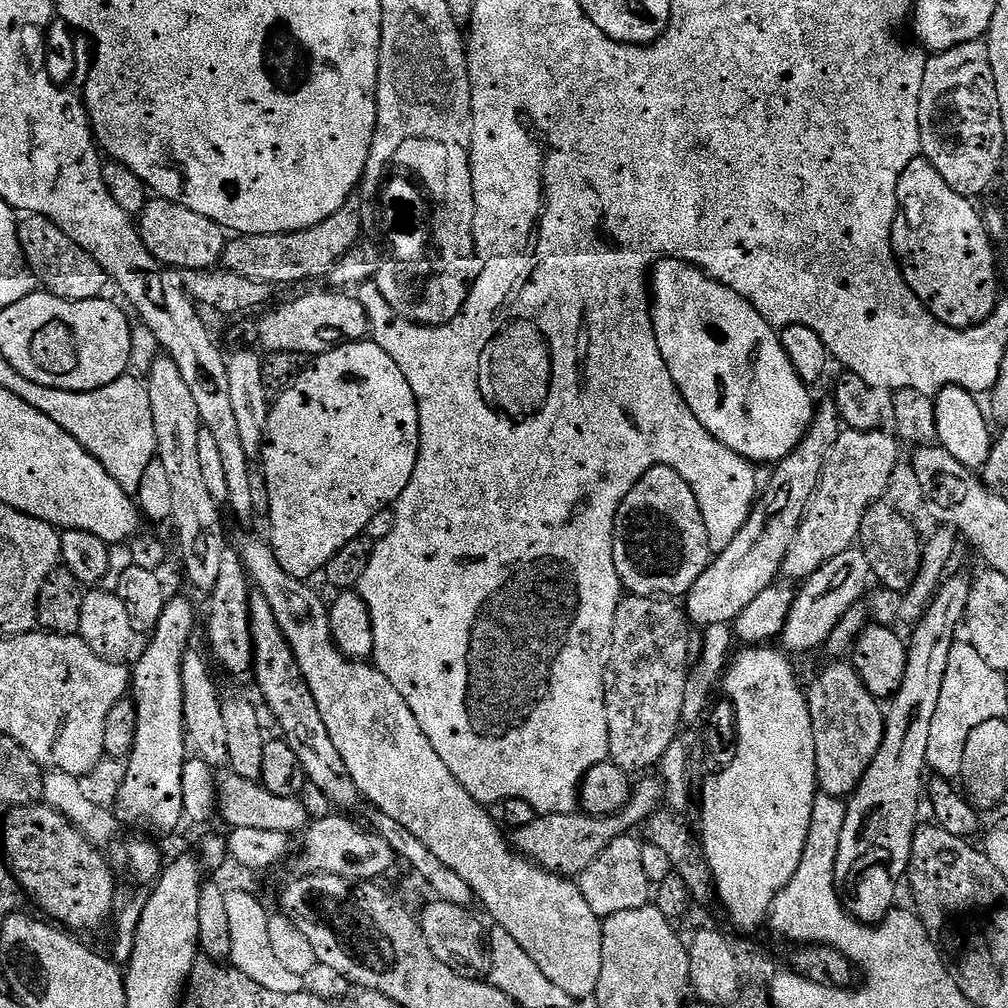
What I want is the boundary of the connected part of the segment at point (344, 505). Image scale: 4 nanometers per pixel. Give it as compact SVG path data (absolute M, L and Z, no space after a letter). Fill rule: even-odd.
M371 339L357 340L355 344L340 344L315 357L301 372L300 377L294 381L287 390L275 397L268 423L268 438L262 453L264 460L264 473L262 479L269 490L269 512L267 523L272 523L272 536L270 543L278 566L286 570L294 578L305 582L311 581L315 572L323 573L328 567L330 558L346 546L346 542L357 540L369 530L368 523L383 510L384 507L395 505L396 499L406 490L410 478L416 469L416 463L420 460L420 415L414 398L414 390L410 382L406 382L406 374L398 366L394 358L382 346L378 346Z

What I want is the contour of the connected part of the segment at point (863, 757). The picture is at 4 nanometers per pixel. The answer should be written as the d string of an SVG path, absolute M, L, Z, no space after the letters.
M828 662L824 669L816 676L812 685L807 685L806 695L808 709L814 726L814 758L816 759L816 783L819 791L825 796L837 798L851 797L852 793L862 782L866 770L874 762L878 750L882 746L886 712L881 701L866 690L862 678L856 673L851 663Z

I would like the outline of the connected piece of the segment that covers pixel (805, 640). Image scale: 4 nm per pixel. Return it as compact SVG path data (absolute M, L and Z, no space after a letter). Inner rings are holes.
M861 547L847 548L842 554L830 558L830 562L826 562L811 578L799 585L796 601L790 608L790 618L786 618L782 637L783 651L793 654L792 652L812 652L815 648L823 649L828 643L830 634L834 634L834 626L838 626L838 622L842 622L842 618L846 618L846 614L855 604L861 603L865 599L863 596L868 592L868 583L872 584L873 580L870 562L867 561L866 554Z

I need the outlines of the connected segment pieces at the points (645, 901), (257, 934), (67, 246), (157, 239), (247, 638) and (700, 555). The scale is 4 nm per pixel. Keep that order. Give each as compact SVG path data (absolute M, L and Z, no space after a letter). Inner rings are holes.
M629 834L611 840L606 850L602 850L602 854L598 854L598 858L594 858L594 862L590 862L590 866L586 866L586 870L578 877L582 898L586 898L590 910L594 910L594 914L598 917L607 918L614 914L622 914L624 910L647 908L653 899L654 885L646 878L646 870L642 866L644 844L636 841L634 837L635 835Z
M231 892L226 895L226 911L230 917L230 964L246 978L254 978L258 986L274 990L274 994L298 994L305 991L305 977L285 970L274 958L274 949L270 947L270 930L268 929L269 909L260 905L256 896L248 892Z
M25 215L18 224L18 238L24 251L24 260L28 263L35 283L43 286L50 294L67 300L95 300L105 295L104 287L109 287L110 281L105 276L102 266L98 266L98 262L94 262L94 258L90 258L90 254L86 254L86 250L82 250L78 242L62 234L62 230L54 226L54 222L41 216Z
M152 198L138 217L138 227L146 250L169 269L215 268L221 263L226 232L206 214L194 214L194 210L186 210L186 206L172 200Z
M230 546L222 558L222 574L218 586L210 589L212 605L208 608L208 640L220 659L220 664L232 676L244 676L253 671L252 635L250 634L250 598L254 591L248 571L235 547Z
M654 466L626 494L616 515L614 534L614 566L618 570L620 587L633 596L684 598L702 578L714 559L714 546L708 537L708 521L700 509L700 497L694 494L690 482L670 466Z

